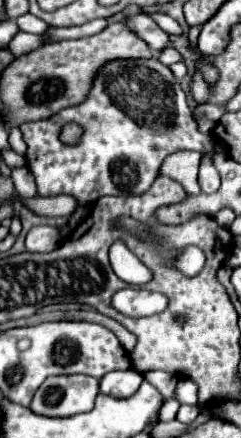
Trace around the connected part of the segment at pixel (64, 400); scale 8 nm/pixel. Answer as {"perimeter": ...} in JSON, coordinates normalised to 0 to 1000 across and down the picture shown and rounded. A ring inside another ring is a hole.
{"perimeter":[[[224,856],[199,861],[149,902],[124,934],[191,952],[290,952],[373,938],[407,902],[407,870],[365,856]]]}

